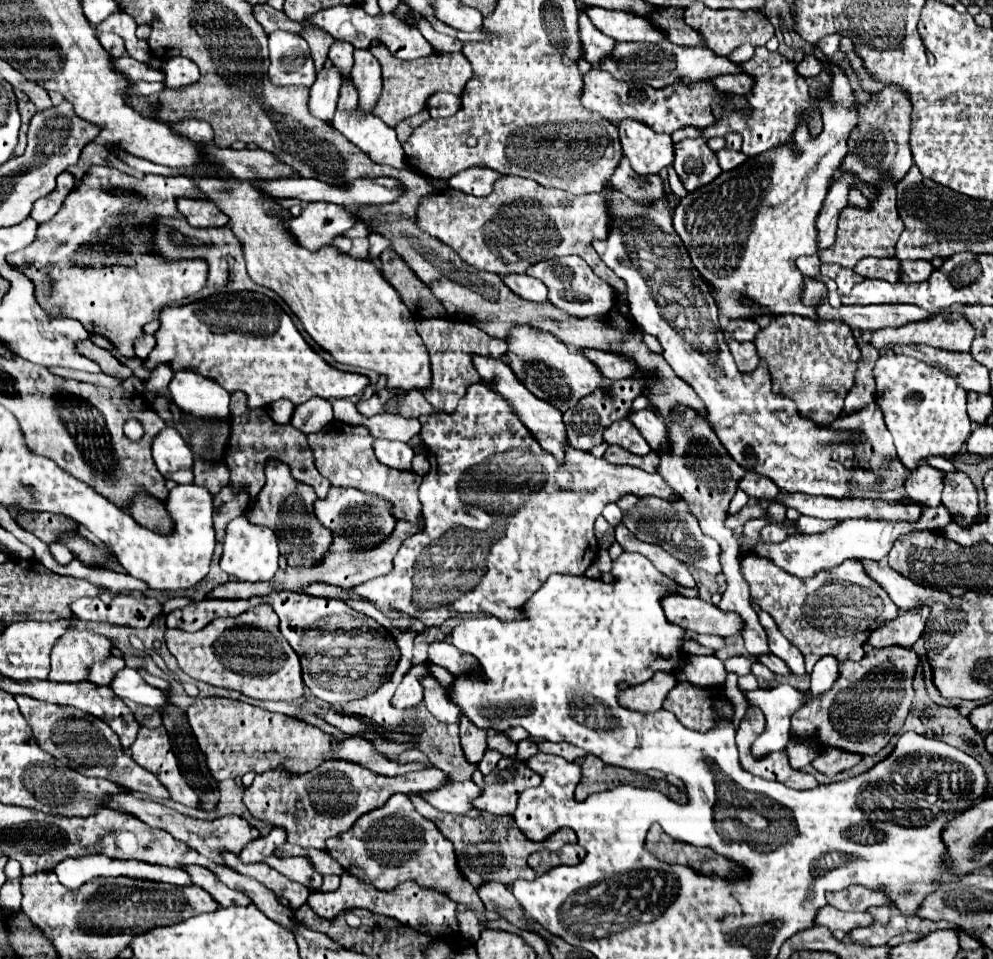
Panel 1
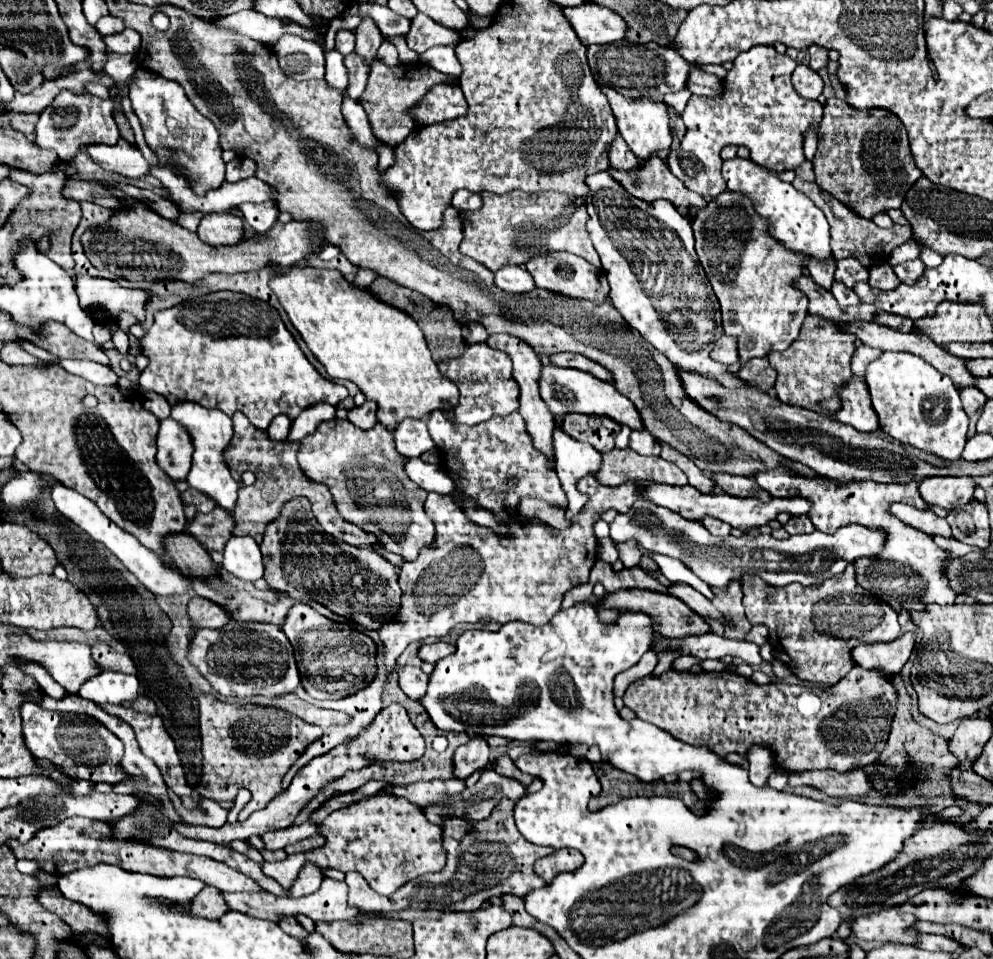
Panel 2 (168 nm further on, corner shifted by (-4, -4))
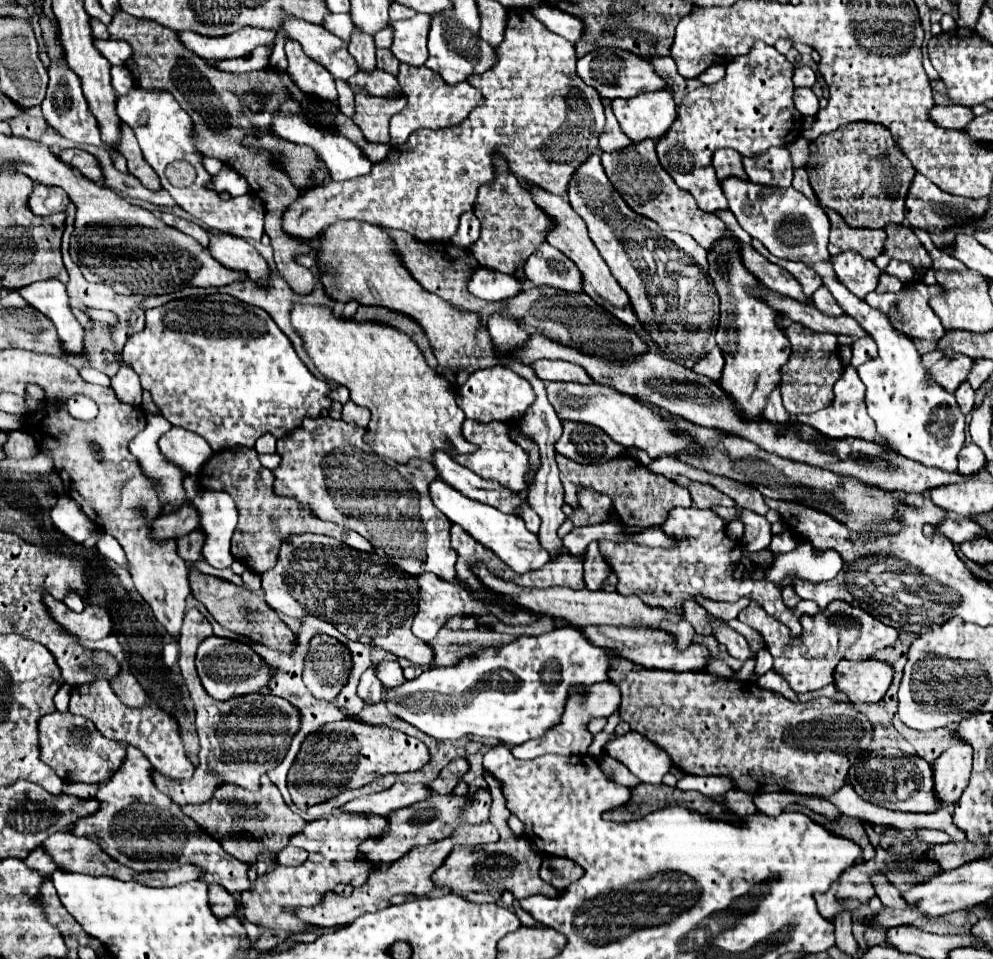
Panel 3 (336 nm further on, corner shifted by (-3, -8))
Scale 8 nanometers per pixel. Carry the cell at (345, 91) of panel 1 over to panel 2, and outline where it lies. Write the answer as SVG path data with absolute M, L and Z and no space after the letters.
M357 54L353 56L347 56L345 58L345 66L349 70L349 86L347 86L347 96L353 98L353 100L359 100L363 90L365 90L365 84L367 84L367 76L369 76L369 66L359 60Z

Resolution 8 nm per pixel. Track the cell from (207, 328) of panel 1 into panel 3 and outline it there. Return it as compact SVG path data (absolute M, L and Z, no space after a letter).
M224 294L190 296L146 310L146 326L126 342L122 362L140 376L142 388L152 394L172 426L200 434L214 452L234 446L254 448L256 440L266 432L284 438L300 428L304 418L316 418L322 408L332 404L328 398L330 384L318 380L306 368L276 322L262 308L240 304L240 300Z

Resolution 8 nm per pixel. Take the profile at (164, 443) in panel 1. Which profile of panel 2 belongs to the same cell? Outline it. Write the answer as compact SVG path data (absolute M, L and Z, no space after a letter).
M165 418L157 436L157 464L175 482L185 480L191 468L193 442L181 424Z

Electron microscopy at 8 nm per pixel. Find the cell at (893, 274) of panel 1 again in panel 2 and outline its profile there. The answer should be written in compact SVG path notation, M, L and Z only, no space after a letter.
M885 262L885 264L877 264L869 270L869 284L873 288L879 288L879 290L893 290L901 282L897 280L897 276L893 272L893 266Z

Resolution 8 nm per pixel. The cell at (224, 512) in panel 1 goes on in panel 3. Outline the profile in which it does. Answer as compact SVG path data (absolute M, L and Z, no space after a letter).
M194 530L194 532L190 532L188 536L182 536L182 538L176 542L178 554L180 554L188 564L198 562L198 560L202 560L202 556L200 556L200 544L204 544L204 536L200 536L200 530Z

